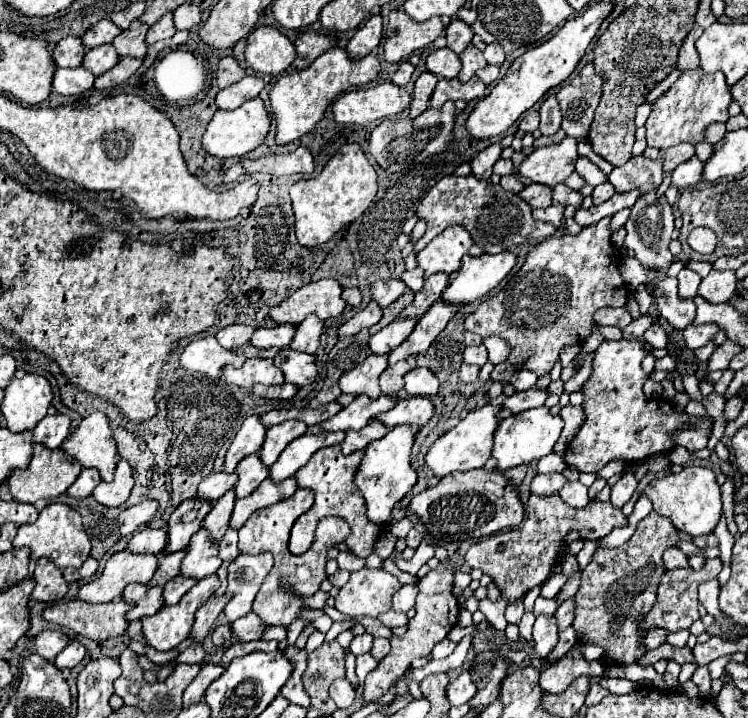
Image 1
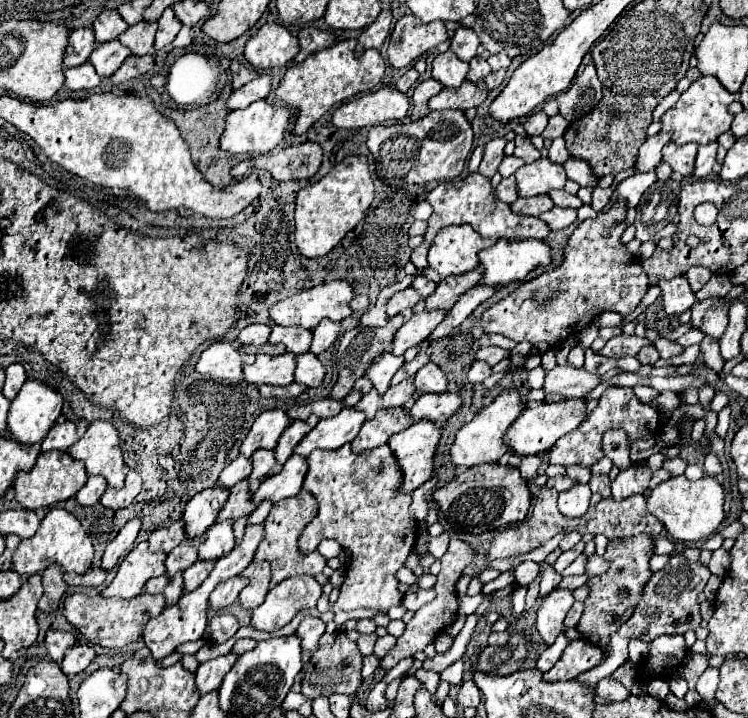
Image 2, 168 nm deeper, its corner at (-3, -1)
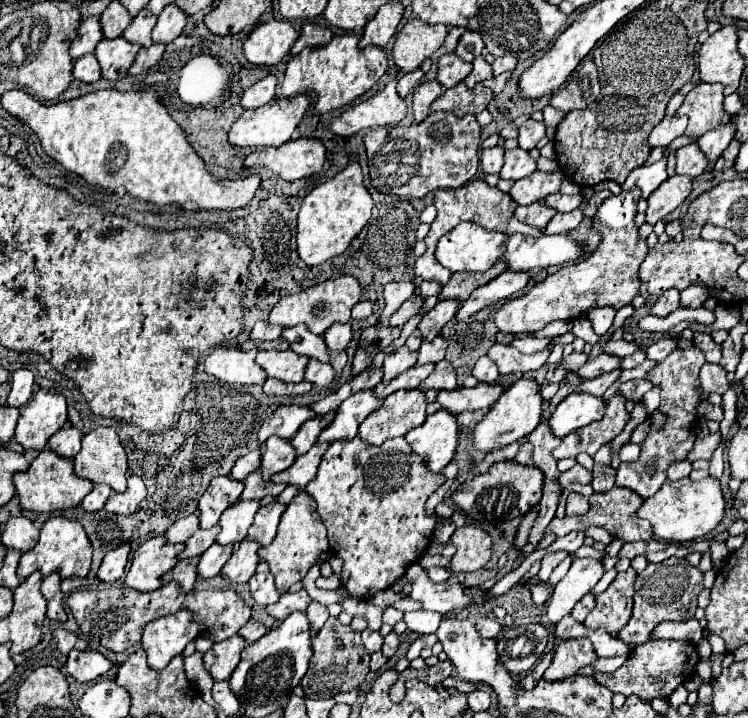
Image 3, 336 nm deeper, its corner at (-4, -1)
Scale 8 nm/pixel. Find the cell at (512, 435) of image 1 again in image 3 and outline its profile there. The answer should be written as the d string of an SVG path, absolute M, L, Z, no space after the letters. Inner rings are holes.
M571 393L559 403L557 411L549 421L549 427L557 437L565 437L579 427L585 427L593 421L601 421L605 405L607 403L601 397L589 393Z

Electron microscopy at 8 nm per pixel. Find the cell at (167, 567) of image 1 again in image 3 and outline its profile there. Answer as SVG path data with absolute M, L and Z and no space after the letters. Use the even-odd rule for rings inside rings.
M211 527L211 529L197 529L185 543L185 551L179 555L179 559L189 559L189 557L197 557L201 553L205 553L213 543L215 537L219 533L219 527Z

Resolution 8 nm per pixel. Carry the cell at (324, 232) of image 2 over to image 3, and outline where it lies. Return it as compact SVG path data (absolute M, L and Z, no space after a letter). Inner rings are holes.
M349 163L327 183L315 187L303 201L297 223L297 251L305 265L321 265L341 255L371 219L373 199L363 185L359 163Z

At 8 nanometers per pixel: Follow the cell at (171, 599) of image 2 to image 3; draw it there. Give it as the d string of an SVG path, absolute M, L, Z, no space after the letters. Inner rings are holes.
M191 557L191 559L181 559L165 577L163 581L169 583L169 581L175 581L181 585L181 589L193 589L195 581L197 581L197 563L199 563L199 557Z

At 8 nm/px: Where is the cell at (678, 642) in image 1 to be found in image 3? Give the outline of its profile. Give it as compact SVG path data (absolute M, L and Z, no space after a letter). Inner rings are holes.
M647 641L639 645L631 657L611 675L605 675L601 683L611 689L613 693L623 693L625 697L629 695L639 695L643 701L653 701L653 699L669 699L669 695L683 685L683 681L695 673L695 667L699 663L699 653L697 645L689 641Z

